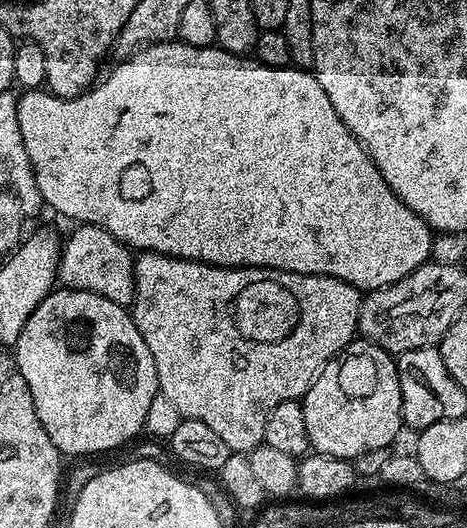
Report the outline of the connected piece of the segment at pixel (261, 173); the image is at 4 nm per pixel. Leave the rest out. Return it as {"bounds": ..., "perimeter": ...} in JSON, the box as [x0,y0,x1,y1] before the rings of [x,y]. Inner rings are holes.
{"bounds":[16,39,433,291],"perimeter":[[[176,39],[135,50],[101,81],[77,97],[55,97],[42,88],[29,89],[16,103],[17,122],[35,172],[36,185],[42,200],[48,206],[51,204],[61,216],[72,217],[75,223],[100,225],[135,251],[164,253],[226,269],[276,269],[310,277],[332,277],[360,291],[389,287],[409,276],[432,256],[433,231],[412,209],[405,207],[389,183],[385,183],[373,159],[369,159],[349,127],[341,123],[341,115],[333,111],[333,103],[329,103],[329,95],[325,95],[321,83],[317,83],[314,72],[298,67],[269,67],[247,55],[227,53],[218,47],[198,49]]]}

